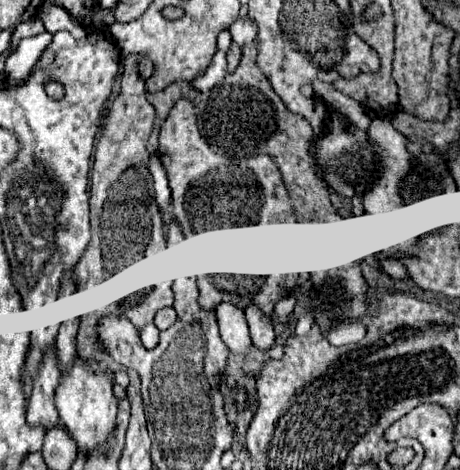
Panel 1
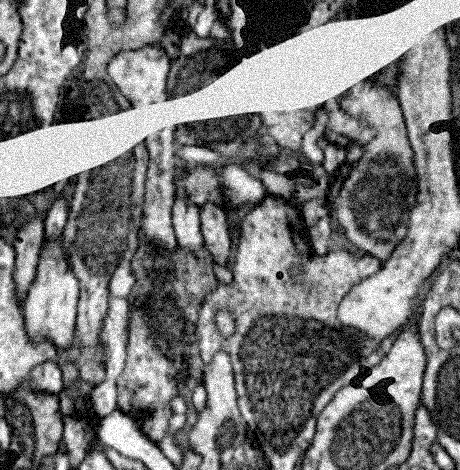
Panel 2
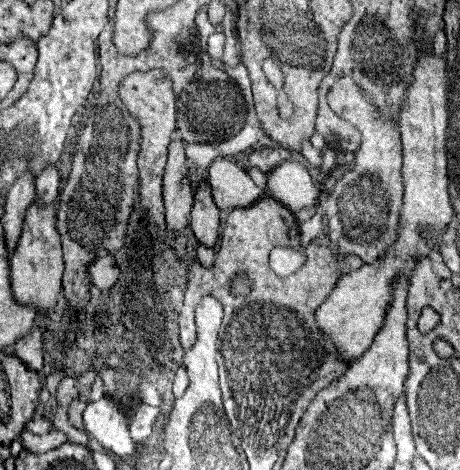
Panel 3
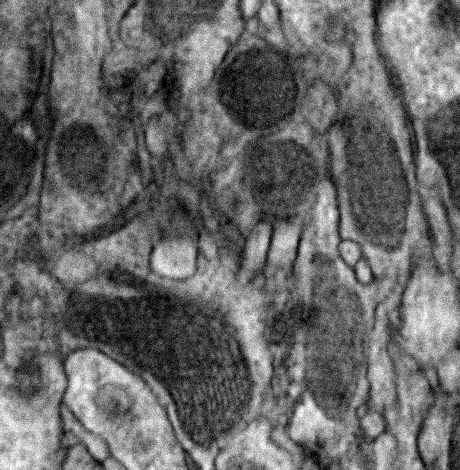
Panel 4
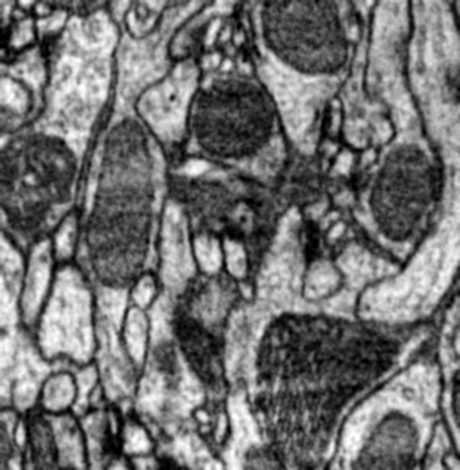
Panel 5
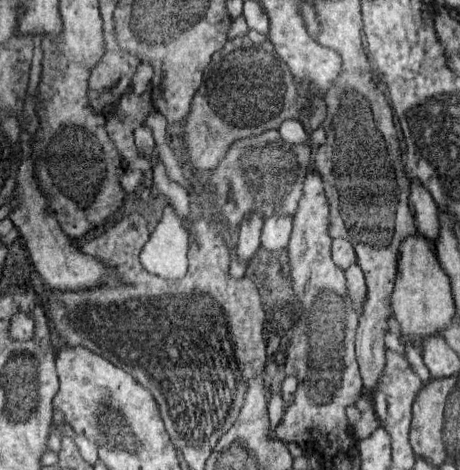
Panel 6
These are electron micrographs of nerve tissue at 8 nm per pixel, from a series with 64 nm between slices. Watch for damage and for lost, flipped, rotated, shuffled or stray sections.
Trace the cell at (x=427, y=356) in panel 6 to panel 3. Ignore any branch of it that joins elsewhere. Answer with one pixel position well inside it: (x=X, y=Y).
(x=29, y=350)

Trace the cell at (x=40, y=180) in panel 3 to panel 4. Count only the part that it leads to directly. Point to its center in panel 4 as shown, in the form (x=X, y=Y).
(x=442, y=237)

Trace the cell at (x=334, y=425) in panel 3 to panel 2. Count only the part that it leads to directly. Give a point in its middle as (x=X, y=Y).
(x=366, y=425)

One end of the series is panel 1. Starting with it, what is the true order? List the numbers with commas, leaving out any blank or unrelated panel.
1, 4, 6, 5, 2, 3

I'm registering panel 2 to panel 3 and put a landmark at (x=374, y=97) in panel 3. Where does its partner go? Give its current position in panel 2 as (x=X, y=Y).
(x=380, y=97)

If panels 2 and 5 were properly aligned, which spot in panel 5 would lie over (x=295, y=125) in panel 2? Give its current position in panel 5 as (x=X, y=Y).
(x=309, y=127)

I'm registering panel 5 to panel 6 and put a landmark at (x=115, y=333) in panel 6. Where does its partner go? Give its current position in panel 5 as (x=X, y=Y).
(x=378, y=356)

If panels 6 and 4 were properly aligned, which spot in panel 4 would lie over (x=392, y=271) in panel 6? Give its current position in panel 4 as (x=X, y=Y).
(x=402, y=273)

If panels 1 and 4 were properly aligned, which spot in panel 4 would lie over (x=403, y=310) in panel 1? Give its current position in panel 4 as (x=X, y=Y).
(x=110, y=249)

